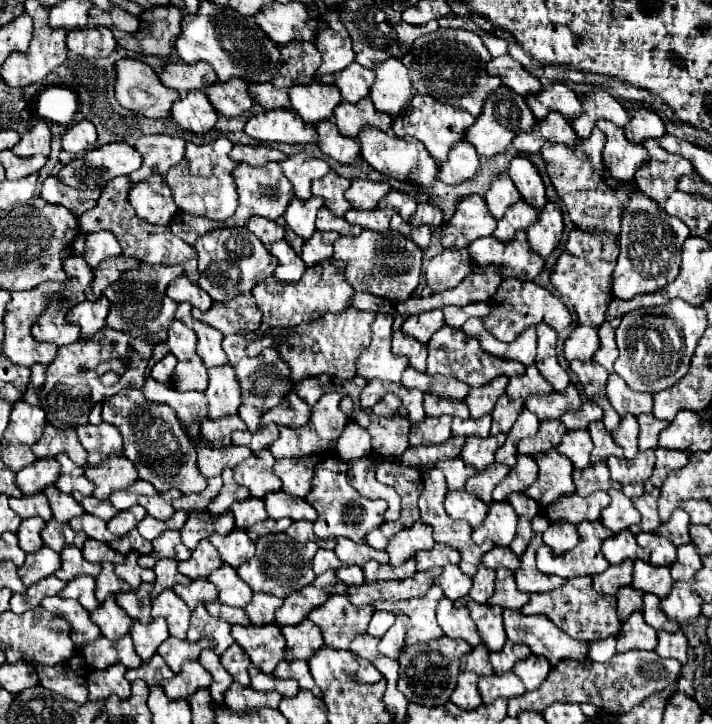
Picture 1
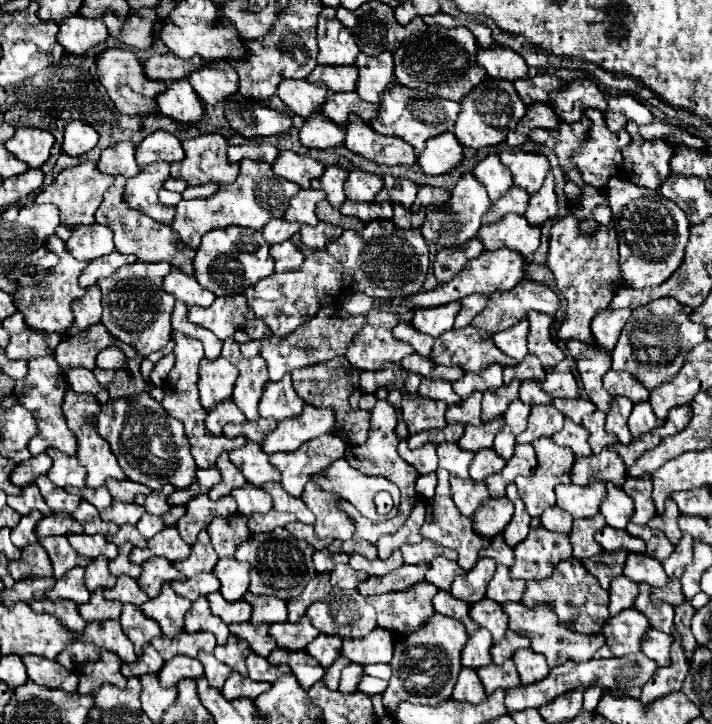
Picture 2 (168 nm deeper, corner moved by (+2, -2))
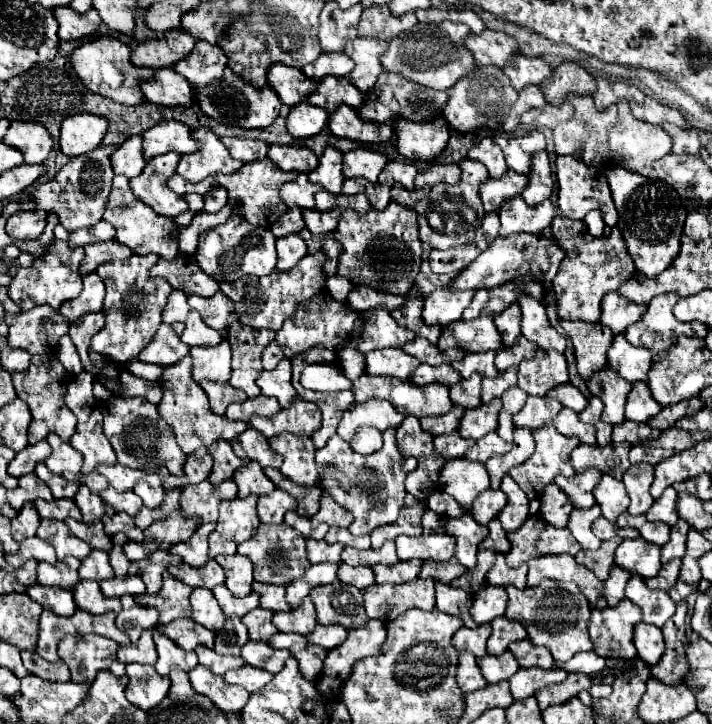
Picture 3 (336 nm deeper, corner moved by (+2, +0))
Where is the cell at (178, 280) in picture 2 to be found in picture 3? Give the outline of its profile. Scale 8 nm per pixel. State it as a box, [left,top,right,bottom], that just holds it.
[150,255,218,297]

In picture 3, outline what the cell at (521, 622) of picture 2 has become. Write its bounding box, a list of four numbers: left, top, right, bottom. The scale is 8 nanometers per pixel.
[506,579,592,663]

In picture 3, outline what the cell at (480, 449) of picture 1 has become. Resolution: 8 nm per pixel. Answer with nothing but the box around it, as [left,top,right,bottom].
[458,399,502,439]

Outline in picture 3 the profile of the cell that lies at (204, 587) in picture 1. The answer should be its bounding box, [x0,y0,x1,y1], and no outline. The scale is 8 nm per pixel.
[170,559,224,589]

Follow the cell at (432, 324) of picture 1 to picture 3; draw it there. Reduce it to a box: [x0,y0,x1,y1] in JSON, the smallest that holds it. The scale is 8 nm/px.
[422,287,472,325]

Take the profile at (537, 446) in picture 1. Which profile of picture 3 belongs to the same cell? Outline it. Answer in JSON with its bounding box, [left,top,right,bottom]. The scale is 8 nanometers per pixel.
[514,397,562,429]

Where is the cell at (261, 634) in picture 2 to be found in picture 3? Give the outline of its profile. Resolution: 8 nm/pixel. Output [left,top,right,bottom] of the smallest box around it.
[242,607,278,643]

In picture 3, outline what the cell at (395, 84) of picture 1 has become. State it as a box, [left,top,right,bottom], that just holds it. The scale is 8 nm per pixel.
[344,37,388,93]

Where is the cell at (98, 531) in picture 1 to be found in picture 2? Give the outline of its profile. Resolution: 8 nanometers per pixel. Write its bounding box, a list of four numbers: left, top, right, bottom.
[72,499,114,535]

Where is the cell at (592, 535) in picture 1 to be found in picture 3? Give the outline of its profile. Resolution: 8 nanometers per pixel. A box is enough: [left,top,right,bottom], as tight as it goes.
[568,505,600,551]

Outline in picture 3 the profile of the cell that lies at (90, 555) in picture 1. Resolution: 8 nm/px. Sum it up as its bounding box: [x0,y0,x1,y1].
[64,519,112,553]

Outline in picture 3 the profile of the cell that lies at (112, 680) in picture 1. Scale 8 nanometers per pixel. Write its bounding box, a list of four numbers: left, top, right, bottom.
[60,635,124,683]

